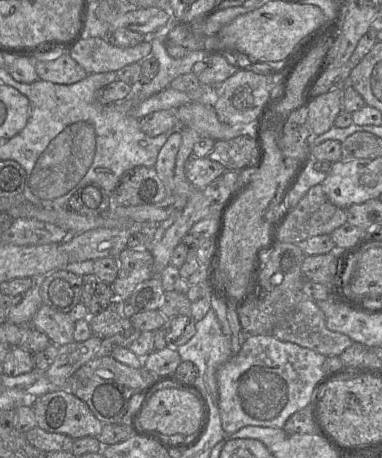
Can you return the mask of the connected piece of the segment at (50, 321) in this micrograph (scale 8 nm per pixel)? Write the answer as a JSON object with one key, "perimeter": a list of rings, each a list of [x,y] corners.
{"perimeter":[[[41,305],[30,321],[30,326],[44,333],[58,347],[72,343],[75,322],[69,314]]]}

